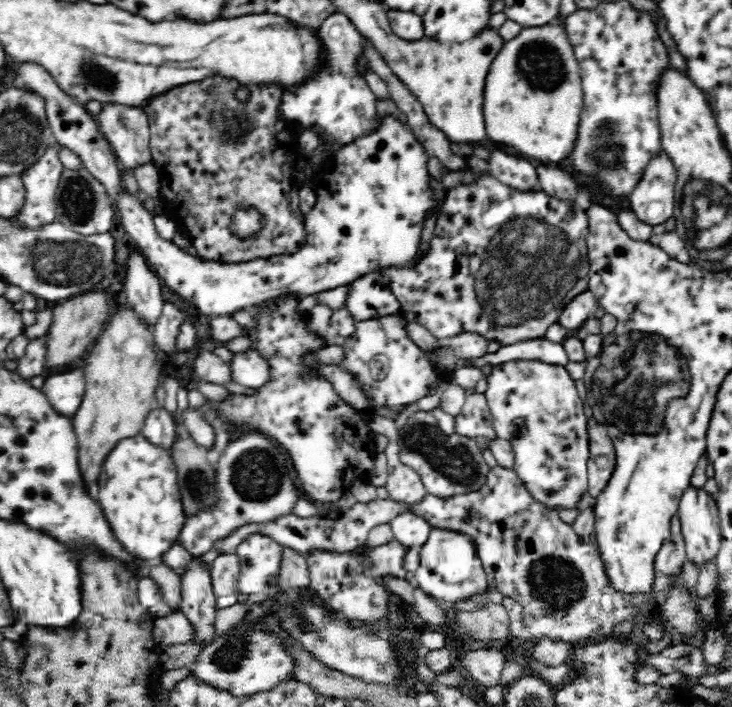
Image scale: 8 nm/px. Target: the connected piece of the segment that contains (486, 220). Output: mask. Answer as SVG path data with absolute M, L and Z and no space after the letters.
M489 173L479 175L479 181L469 185L458 185L447 190L442 216L437 218L434 238L430 240L427 252L423 252L420 259L410 261L402 270L382 271L392 281L392 293L400 301L402 315L408 322L415 322L427 328L436 338L449 339L460 333L476 333L490 341L498 342L500 346L510 346L526 340L542 338L546 328L558 322L565 306L583 292L589 291L589 264L587 236L589 233L586 218L585 203L568 203L548 196L544 191L519 191L496 180Z

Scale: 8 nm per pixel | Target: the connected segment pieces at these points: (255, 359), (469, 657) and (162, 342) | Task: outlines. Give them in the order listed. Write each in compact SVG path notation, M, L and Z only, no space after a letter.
M254 348L235 353L229 365L234 382L244 387L257 390L264 386L271 377L268 360Z
M469 649L464 654L464 658L460 660L460 666L464 666L468 670L468 676L477 683L488 687L499 684L505 662L502 651L496 649Z
M166 301L158 322L151 328L156 344L169 358L179 351L175 347L176 338L184 321L184 314L174 304Z

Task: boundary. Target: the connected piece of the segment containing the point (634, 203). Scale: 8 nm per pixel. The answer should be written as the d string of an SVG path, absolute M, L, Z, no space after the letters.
M664 153L645 168L642 180L628 198L627 207L641 221L652 226L672 218L679 199L674 194L674 165Z

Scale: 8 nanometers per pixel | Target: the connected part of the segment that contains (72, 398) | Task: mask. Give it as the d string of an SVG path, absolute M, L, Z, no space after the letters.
M82 370L51 374L45 378L41 391L57 413L70 418L84 396L84 374Z

